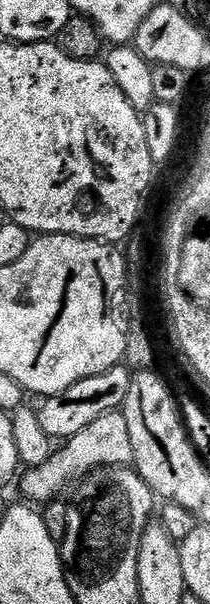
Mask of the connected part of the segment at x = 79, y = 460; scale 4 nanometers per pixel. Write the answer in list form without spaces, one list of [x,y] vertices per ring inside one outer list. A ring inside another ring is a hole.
[[[124,411],[108,412],[103,414],[103,418],[95,418],[91,426],[79,430],[79,434],[75,434],[70,440],[64,441],[42,465],[30,467],[25,472],[26,476],[20,477],[20,480],[22,479],[21,492],[26,496],[22,497],[26,501],[45,506],[50,500],[58,499],[62,495],[61,491],[68,484],[76,485],[96,468],[123,468],[132,464],[131,434],[127,430],[127,418]]]

